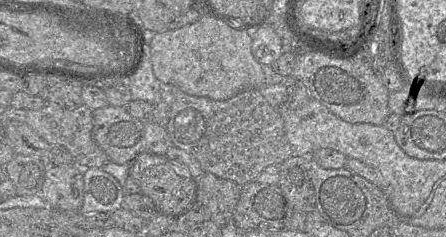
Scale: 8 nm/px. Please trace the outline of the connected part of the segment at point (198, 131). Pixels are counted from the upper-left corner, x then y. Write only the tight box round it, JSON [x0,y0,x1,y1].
[161,84,294,186]

